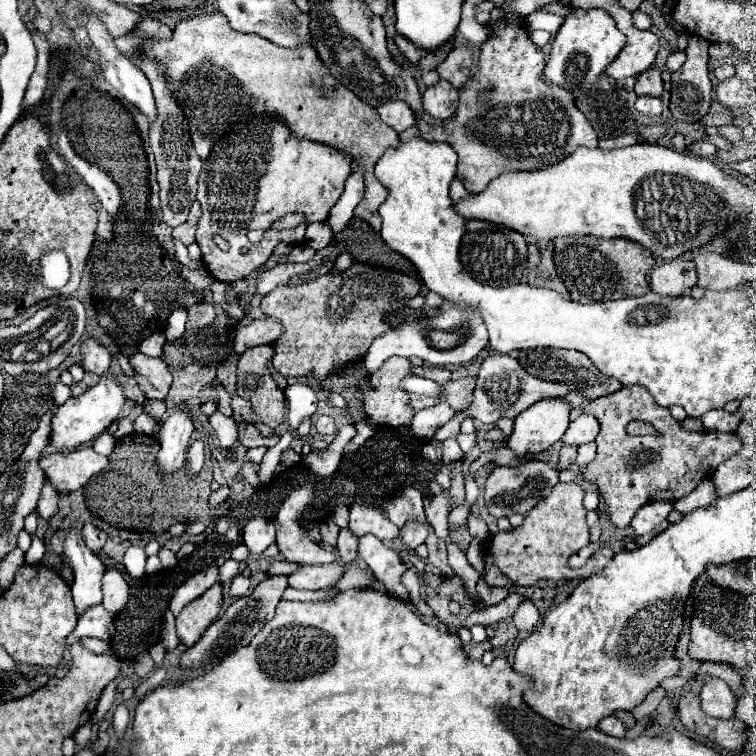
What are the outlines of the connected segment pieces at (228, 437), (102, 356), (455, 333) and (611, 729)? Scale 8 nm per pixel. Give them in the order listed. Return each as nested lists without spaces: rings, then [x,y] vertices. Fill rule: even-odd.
[[[218,410],[208,420],[210,420],[210,424],[214,426],[214,430],[218,434],[220,446],[222,448],[230,448],[236,442],[236,438],[238,438],[238,422],[232,416],[224,416]]]
[[[88,340],[82,344],[82,356],[84,356],[84,362],[82,362],[84,370],[100,374],[100,376],[106,374],[106,370],[110,368],[110,362],[112,362],[112,354],[96,340]]]
[[[432,330],[432,332],[428,332],[428,338],[430,338],[430,344],[432,344],[434,348],[446,350],[446,348],[452,348],[452,346],[456,346],[458,342],[462,342],[462,340],[464,340],[464,334],[460,334],[460,330],[452,330],[452,332]]]
[[[616,716],[604,718],[604,720],[598,724],[598,730],[602,730],[602,732],[608,734],[608,736],[614,736],[614,738],[622,738],[622,736],[626,734],[626,726],[624,726]]]

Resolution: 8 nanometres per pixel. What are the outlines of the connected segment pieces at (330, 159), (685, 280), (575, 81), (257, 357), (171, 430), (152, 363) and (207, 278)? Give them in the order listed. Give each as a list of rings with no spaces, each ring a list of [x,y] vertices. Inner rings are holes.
[[[258,116],[252,122],[238,124],[230,136],[226,136],[222,142],[214,146],[210,156],[204,160],[202,174],[198,180],[198,202],[202,206],[202,218],[198,222],[196,242],[200,246],[202,260],[208,272],[214,274],[214,278],[220,282],[234,282],[246,278],[248,274],[264,266],[278,242],[284,240],[292,246],[304,244],[306,242],[304,234],[308,224],[328,220],[332,206],[338,202],[338,198],[344,192],[344,182],[350,176],[350,170],[352,164],[344,152],[338,152],[336,148],[318,142],[292,138],[290,130],[282,120],[276,120],[272,116],[268,118]],[[286,214],[302,214],[304,222],[292,230],[274,232],[272,224]],[[252,230],[260,230],[264,238],[260,242],[250,242],[248,232]]]
[[[682,258],[666,262],[654,268],[650,274],[650,290],[668,298],[684,296],[694,284],[696,284],[694,262]]]
[[[574,8],[566,16],[566,22],[562,24],[560,32],[552,42],[552,52],[544,66],[544,76],[548,82],[562,86],[574,98],[578,98],[578,94],[584,94],[586,90],[590,90],[590,86],[594,86],[594,82],[602,76],[606,66],[620,54],[624,44],[626,36],[616,28],[614,18],[610,18],[606,10]]]
[[[266,344],[266,346],[256,346],[256,348],[250,348],[246,350],[240,360],[238,360],[238,366],[236,366],[236,392],[240,398],[248,400],[252,410],[254,410],[254,416],[258,422],[270,426],[270,428],[278,428],[284,420],[284,414],[286,414],[286,400],[284,400],[284,392],[276,386],[276,380],[270,372],[270,360],[274,356],[274,346]]]
[[[178,408],[166,418],[166,422],[162,422],[162,432],[158,436],[162,448],[156,456],[156,466],[160,474],[174,474],[186,464],[186,452],[190,446],[192,432],[194,426],[188,410]]]
[[[134,354],[130,358],[130,364],[132,368],[136,370],[135,378],[140,389],[145,393],[148,398],[152,400],[164,400],[170,390],[170,384],[172,384],[172,374],[166,366],[166,362],[162,358],[150,358],[150,356],[144,356],[144,354]]]
[[[182,266],[182,280],[184,280],[186,284],[190,284],[192,288],[196,288],[196,290],[208,290],[208,288],[216,282],[206,270],[194,272],[194,270],[186,268],[186,266]]]

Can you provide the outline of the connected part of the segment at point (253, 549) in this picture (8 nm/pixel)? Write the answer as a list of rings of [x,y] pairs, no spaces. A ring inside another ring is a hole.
[[[252,518],[244,528],[244,544],[250,554],[262,554],[274,540],[274,524],[270,520]]]

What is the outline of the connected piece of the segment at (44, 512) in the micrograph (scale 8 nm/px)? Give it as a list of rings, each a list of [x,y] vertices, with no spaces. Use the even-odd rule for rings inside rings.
[[[46,482],[44,488],[42,488],[42,494],[40,494],[40,502],[38,502],[36,514],[38,514],[38,518],[50,520],[56,514],[56,510],[58,510],[58,494],[52,488],[52,484]]]

